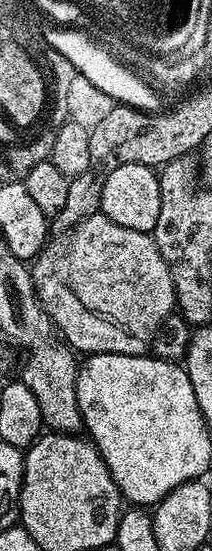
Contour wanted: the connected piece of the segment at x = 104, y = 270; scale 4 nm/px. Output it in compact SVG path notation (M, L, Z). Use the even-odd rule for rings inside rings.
M101 212L82 219L65 233L55 234L30 268L41 307L52 316L60 336L80 355L121 353L143 357L153 348L164 321L177 308L172 272L158 251L155 236L118 227Z

